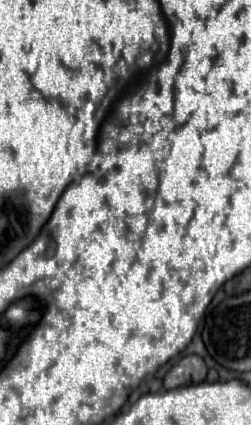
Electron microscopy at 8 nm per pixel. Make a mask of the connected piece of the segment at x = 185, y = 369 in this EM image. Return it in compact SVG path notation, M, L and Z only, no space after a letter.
M185 356L175 364L163 379L163 387L167 390L181 386L181 384L191 384L191 382L201 382L207 376L207 366L201 356Z

